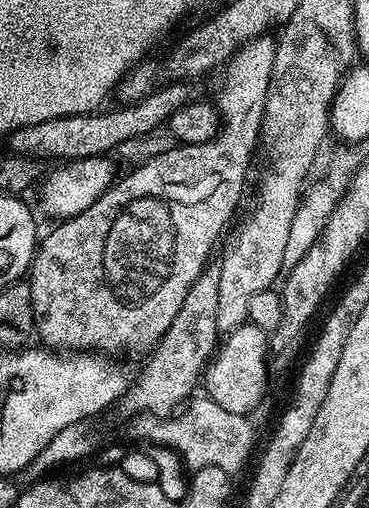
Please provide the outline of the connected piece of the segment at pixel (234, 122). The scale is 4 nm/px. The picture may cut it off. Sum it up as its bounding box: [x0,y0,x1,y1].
[26,37,276,357]

